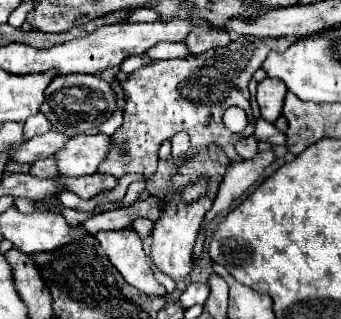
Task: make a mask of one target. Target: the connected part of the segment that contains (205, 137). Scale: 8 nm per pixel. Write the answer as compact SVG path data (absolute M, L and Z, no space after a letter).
M239 35L227 47L209 49L201 55L189 55L185 59L151 61L139 67L125 81L121 81L125 93L125 121L111 137L109 153L97 171L115 177L123 177L127 173L151 177L157 169L157 151L161 143L169 141L179 131L189 135L193 151L203 151L209 145L217 145L231 161L239 161L233 145L241 137L253 135L253 127L247 127L243 133L231 133L223 125L223 113L227 107L237 105L245 109L249 121L253 119L247 85L271 49L287 49L291 41L295 41L295 37L261 39L253 35Z

